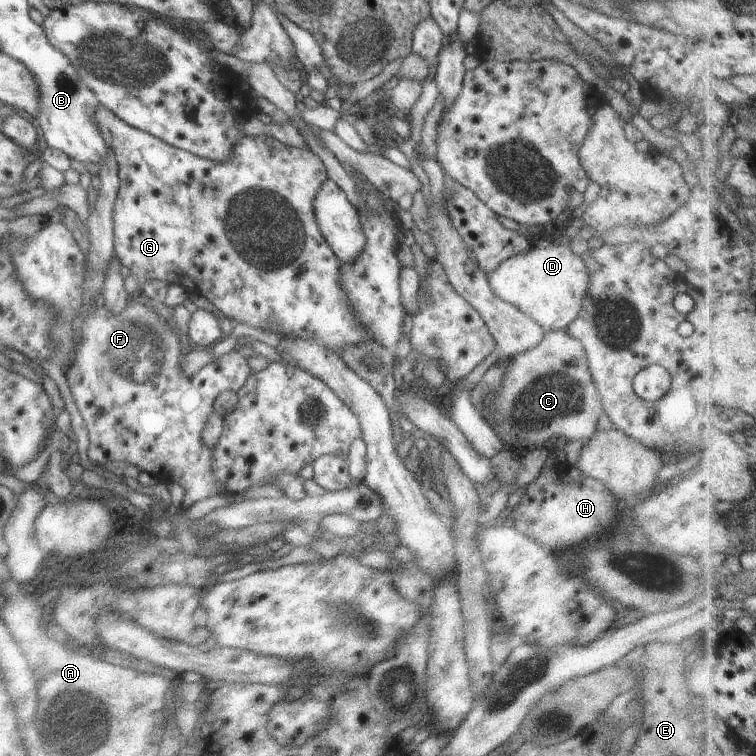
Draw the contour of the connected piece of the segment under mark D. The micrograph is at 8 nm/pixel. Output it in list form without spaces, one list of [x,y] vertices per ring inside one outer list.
[[[553,241],[504,260],[490,273],[488,284],[492,292],[546,330],[565,329],[575,320],[583,308],[582,298],[588,291],[589,276],[583,256],[574,254],[568,244]]]

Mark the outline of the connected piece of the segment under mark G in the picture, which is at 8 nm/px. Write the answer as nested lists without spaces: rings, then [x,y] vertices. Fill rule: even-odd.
[[[103,105],[96,106],[92,118],[96,120],[105,144],[112,146],[118,164],[120,182],[118,182],[118,192],[116,192],[116,199],[112,206],[114,250],[123,270],[137,276],[140,286],[148,280],[160,280],[180,285],[186,288],[189,294],[196,293],[219,309],[226,316],[228,328],[239,323],[247,323],[252,328],[261,328],[280,336],[282,334],[294,336],[294,338],[298,336],[302,340],[308,338],[308,340],[322,344],[328,352],[334,352],[338,356],[342,356],[342,350],[346,346],[360,346],[364,342],[378,343],[378,340],[374,340],[362,328],[360,322],[356,322],[352,306],[350,306],[350,298],[346,296],[344,288],[340,288],[340,259],[336,258],[336,254],[332,252],[332,248],[324,239],[316,221],[314,198],[316,198],[318,188],[322,186],[322,182],[327,180],[328,176],[322,160],[315,153],[306,150],[306,148],[286,146],[286,144],[282,144],[272,137],[268,138],[268,136],[260,134],[260,136],[242,138],[240,144],[236,144],[236,156],[232,160],[212,162],[212,160],[206,160],[206,158],[200,158],[200,156],[194,156],[190,152],[174,148],[174,146],[162,142],[160,138],[148,134],[148,132],[142,132],[134,126],[124,124],[124,120],[120,120],[114,112],[110,112]]]

